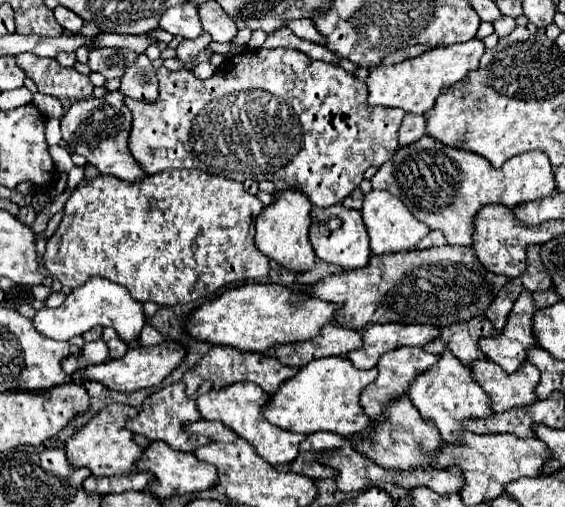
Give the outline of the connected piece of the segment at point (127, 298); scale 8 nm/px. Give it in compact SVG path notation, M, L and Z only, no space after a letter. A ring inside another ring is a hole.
M93 277L89 279L85 285L73 289L67 299L63 301L63 305L59 305L57 309L41 309L37 311L33 325L37 325L37 331L41 331L43 335L49 335L51 339L57 341L69 341L75 335L83 335L85 331L93 329L93 327L111 327L117 331L117 335L127 343L137 343L141 329L147 325L147 315L143 311L143 305L133 301L131 295L125 291L125 287L111 283L109 279L101 279L101 277Z

